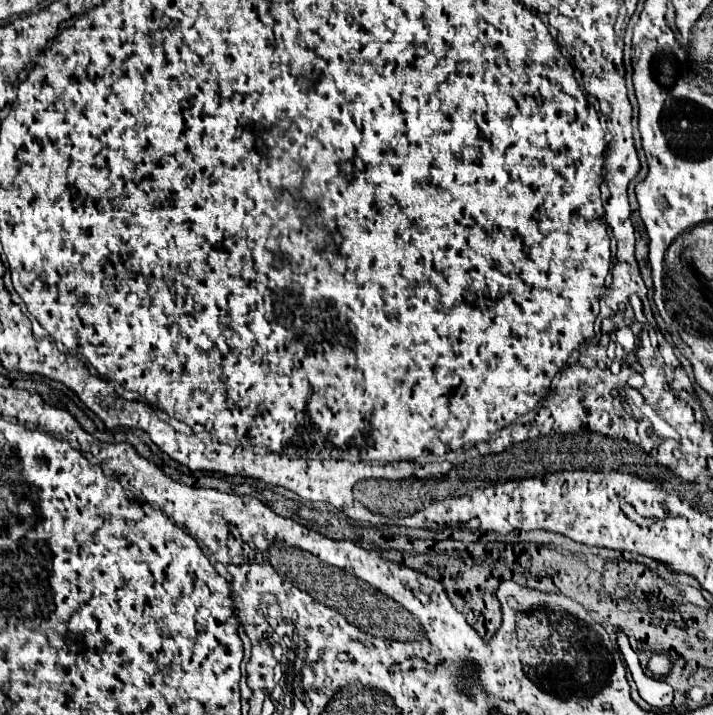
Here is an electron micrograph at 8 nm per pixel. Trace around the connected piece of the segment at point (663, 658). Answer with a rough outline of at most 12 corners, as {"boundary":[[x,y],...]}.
{"boundary":[[652,653],[648,663],[654,675],[662,677],[672,669],[666,653]]}

